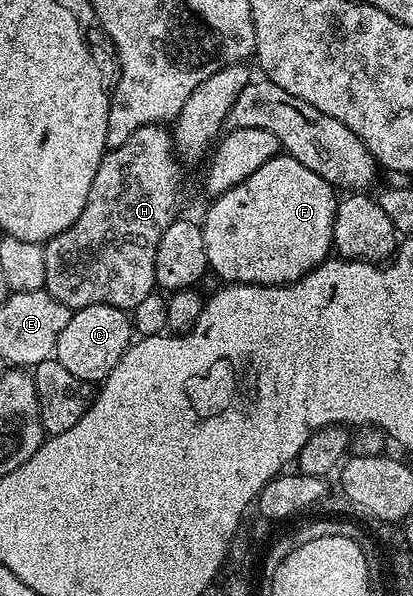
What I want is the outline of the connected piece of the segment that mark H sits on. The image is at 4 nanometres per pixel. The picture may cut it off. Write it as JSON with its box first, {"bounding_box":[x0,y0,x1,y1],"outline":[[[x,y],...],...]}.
{"bounding_box":[43,123,184,313],"outline":[[[157,123],[136,129],[136,133],[132,133],[132,137],[128,137],[128,141],[124,141],[124,145],[109,148],[106,154],[102,156],[100,169],[96,169],[96,177],[92,180],[92,189],[88,189],[88,201],[84,201],[84,209],[80,209],[80,217],[76,217],[76,221],[72,221],[68,230],[52,237],[43,246],[44,281],[46,282],[44,290],[56,301],[60,301],[71,309],[87,307],[88,305],[112,305],[127,313],[133,312],[134,307],[140,305],[140,301],[155,294],[156,245],[160,245],[160,237],[164,237],[164,229],[168,229],[168,225],[172,225],[172,221],[179,218],[178,202],[182,199],[182,170],[184,167],[174,150],[171,132],[165,126]]]}

